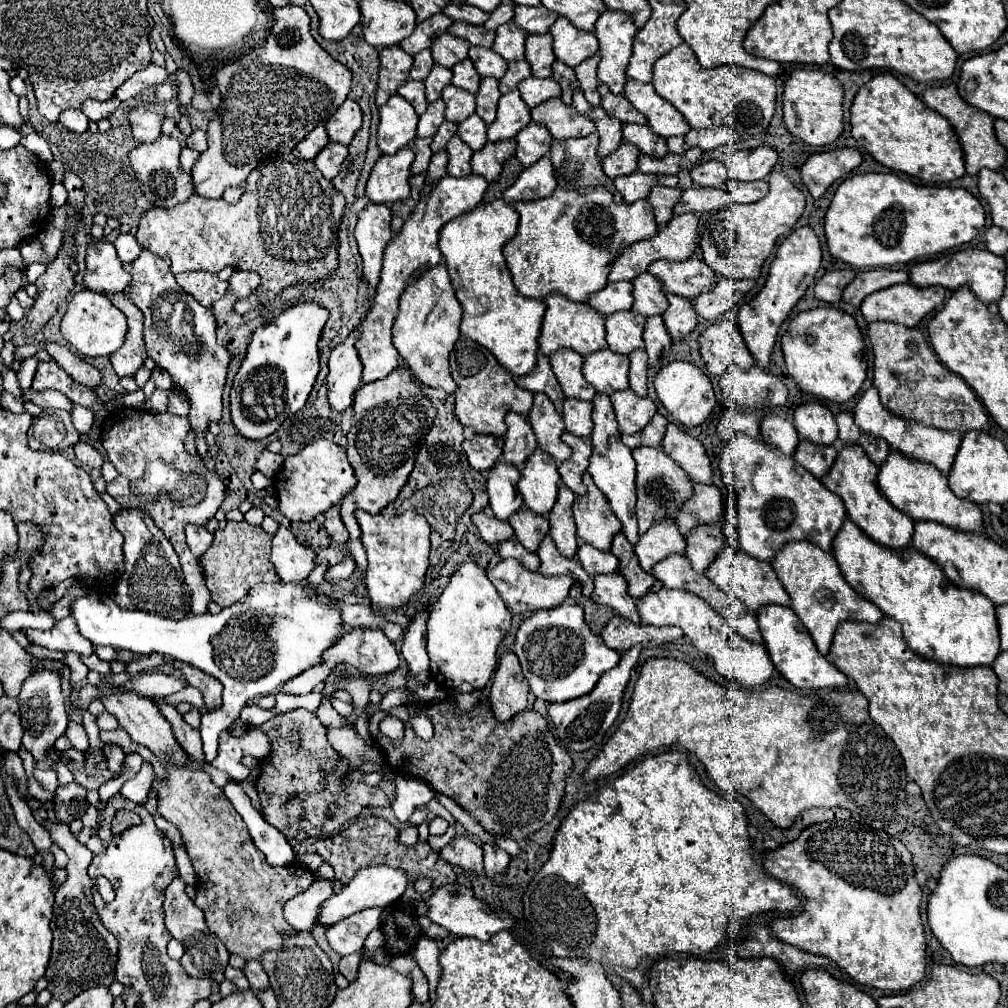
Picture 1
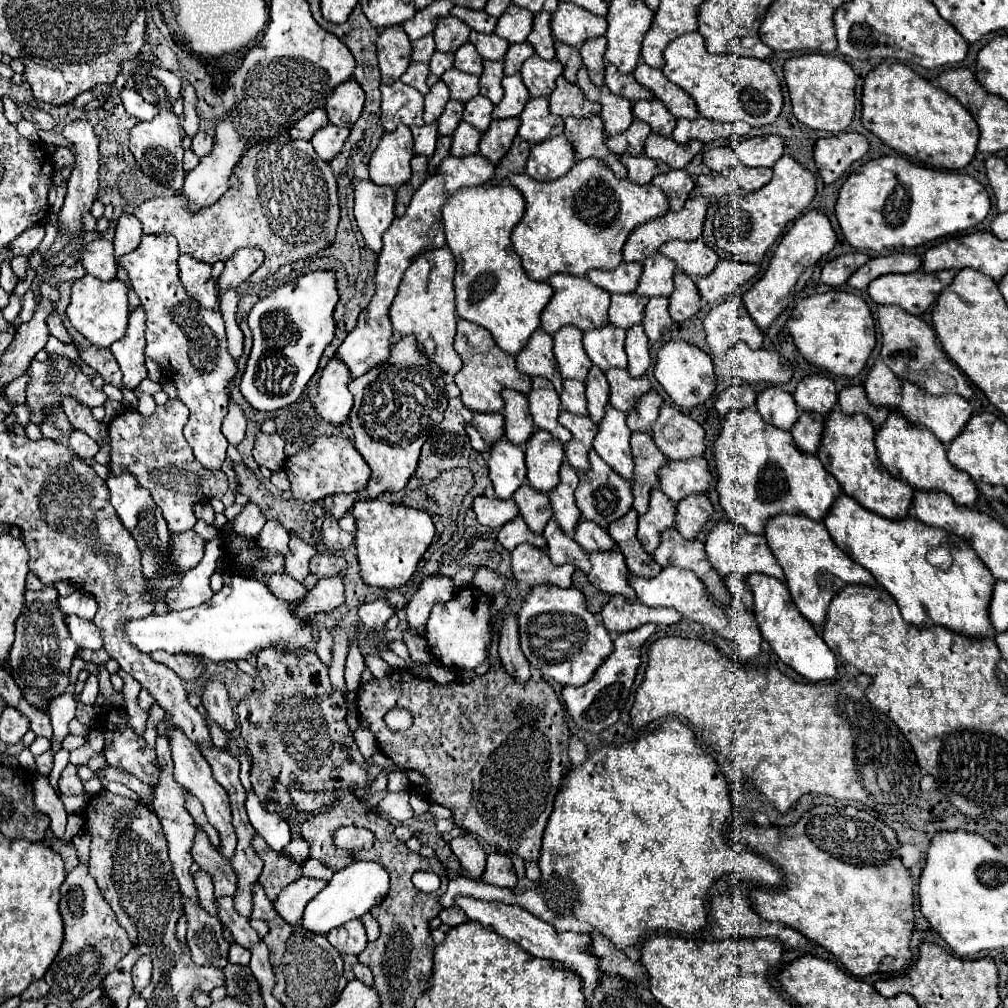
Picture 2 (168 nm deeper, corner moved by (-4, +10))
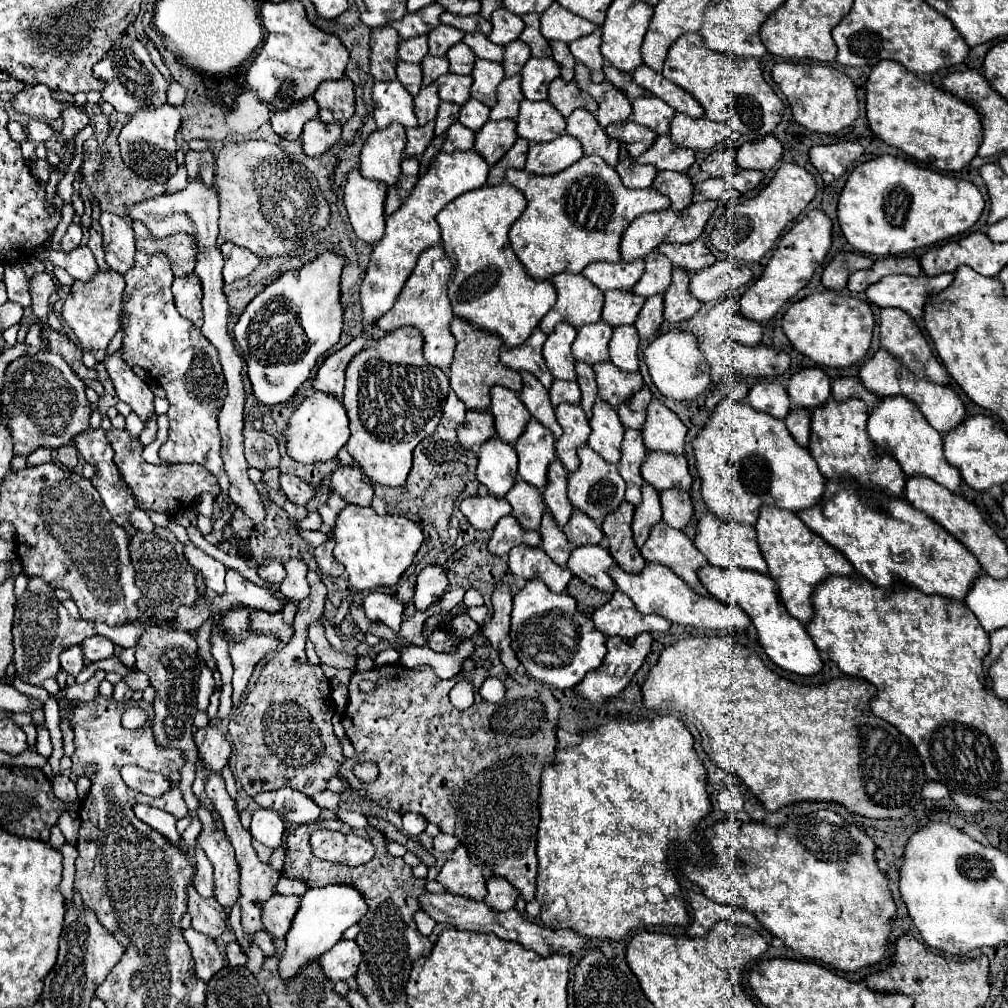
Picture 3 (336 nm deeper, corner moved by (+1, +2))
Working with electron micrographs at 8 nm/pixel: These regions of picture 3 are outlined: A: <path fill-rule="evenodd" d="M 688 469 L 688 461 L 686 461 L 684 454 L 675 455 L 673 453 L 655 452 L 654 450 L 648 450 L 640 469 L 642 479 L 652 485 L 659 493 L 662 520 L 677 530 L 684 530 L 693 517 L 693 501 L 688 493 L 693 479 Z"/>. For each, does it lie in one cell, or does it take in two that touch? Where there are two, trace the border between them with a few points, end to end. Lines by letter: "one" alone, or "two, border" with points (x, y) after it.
A: two, border (687, 492), (682, 488), (674, 487), (665, 488), (659, 494)

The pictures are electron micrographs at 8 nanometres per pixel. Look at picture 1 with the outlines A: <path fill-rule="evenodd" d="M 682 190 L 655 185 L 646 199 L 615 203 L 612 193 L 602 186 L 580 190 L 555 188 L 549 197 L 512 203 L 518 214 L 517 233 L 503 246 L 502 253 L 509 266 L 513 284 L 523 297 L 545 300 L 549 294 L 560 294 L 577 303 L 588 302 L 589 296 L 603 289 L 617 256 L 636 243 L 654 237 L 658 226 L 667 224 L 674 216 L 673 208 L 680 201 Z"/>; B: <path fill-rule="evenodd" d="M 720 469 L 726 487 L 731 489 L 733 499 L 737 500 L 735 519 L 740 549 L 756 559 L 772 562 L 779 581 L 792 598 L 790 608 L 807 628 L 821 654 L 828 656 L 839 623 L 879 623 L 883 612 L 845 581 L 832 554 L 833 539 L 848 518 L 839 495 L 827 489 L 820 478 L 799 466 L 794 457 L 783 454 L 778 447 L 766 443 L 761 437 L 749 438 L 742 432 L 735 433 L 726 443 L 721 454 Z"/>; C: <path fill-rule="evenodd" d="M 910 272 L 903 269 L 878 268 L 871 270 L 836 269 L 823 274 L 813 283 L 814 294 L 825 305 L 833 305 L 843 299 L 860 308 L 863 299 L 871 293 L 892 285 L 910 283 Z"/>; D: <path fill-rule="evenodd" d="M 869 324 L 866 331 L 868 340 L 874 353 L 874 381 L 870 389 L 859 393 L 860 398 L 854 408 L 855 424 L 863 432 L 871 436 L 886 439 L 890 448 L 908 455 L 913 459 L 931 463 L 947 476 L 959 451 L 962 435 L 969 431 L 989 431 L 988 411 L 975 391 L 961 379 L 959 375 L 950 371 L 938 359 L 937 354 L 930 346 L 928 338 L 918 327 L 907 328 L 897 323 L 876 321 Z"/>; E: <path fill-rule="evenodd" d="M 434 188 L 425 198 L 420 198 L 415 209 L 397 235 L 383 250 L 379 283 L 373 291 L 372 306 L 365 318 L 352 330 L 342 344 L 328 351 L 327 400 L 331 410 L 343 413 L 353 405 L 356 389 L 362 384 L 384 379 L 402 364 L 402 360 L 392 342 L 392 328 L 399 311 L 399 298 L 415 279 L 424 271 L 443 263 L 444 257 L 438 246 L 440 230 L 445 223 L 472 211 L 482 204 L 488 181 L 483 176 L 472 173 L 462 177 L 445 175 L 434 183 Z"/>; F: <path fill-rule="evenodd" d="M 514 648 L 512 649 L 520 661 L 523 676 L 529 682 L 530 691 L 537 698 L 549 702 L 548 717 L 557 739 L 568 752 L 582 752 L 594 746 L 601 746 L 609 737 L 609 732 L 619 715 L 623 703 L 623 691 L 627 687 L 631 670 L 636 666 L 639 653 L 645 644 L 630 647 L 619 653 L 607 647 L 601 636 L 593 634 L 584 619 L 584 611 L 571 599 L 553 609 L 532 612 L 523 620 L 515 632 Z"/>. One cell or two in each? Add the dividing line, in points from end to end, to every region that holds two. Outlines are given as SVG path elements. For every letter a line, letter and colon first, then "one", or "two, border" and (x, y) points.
A: two, border (646, 199), (653, 209), (654, 219), (658, 225)
B: two, border (831, 552), (810, 540), (788, 540), (772, 557), (772, 562)
C: two, border (857, 271), (850, 283), (842, 291), (842, 298)
D: two, border (874, 385), (879, 399), (900, 416), (921, 425), (932, 425), (961, 435)
E: two, border (357, 326), (359, 334), (354, 341), (354, 349), (362, 367), (360, 377), (362, 383)
F: two, border (620, 654), (617, 664), (607, 670), (588, 692), (563, 702), (552, 702), (550, 704)

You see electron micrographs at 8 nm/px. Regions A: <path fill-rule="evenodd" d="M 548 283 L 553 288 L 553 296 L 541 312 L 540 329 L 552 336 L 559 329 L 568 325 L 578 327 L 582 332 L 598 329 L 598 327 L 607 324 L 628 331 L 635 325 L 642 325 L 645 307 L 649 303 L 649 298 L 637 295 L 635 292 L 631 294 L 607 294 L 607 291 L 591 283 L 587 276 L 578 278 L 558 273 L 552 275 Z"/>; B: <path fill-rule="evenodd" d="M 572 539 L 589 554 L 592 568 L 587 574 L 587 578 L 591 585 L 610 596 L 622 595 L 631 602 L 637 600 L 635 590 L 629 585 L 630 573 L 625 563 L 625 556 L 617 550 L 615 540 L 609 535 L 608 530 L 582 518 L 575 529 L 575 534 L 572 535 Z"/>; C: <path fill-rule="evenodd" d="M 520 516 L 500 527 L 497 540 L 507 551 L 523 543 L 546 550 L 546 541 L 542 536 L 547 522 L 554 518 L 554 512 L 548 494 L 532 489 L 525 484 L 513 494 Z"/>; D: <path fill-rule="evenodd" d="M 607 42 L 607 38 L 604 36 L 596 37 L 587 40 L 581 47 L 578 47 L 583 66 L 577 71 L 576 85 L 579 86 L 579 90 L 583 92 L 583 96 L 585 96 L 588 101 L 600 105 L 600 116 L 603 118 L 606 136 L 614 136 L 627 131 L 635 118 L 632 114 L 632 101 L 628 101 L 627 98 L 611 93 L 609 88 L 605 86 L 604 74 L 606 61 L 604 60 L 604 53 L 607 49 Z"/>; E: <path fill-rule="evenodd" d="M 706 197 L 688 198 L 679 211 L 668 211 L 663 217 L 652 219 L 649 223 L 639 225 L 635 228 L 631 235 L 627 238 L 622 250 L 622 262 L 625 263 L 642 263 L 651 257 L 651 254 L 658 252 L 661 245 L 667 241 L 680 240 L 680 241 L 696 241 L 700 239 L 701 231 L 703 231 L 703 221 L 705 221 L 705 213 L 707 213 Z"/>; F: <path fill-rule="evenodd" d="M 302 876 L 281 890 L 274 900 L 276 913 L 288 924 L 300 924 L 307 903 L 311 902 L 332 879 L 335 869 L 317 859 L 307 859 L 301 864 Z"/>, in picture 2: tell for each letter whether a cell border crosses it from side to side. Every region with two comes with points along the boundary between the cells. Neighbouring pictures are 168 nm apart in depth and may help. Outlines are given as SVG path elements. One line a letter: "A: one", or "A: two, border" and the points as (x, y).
A: two, border (610, 295), (607, 310), (609, 323)
B: two, border (616, 549), (597, 550), (589, 554)
C: two, border (520, 516), (533, 532), (541, 535)
D: two, border (583, 66), (586, 69), (587, 76), (597, 86), (604, 86)
E: one
F: two, border (301, 876), (322, 878), (327, 882)

